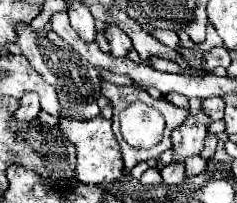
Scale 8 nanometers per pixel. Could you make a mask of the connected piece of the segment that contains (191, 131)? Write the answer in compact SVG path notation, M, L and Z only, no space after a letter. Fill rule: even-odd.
M199 112L197 116L189 116L187 122L183 122L175 132L173 132L173 162L181 164L187 158L201 154L203 150L203 140L207 136L207 124L211 120Z

